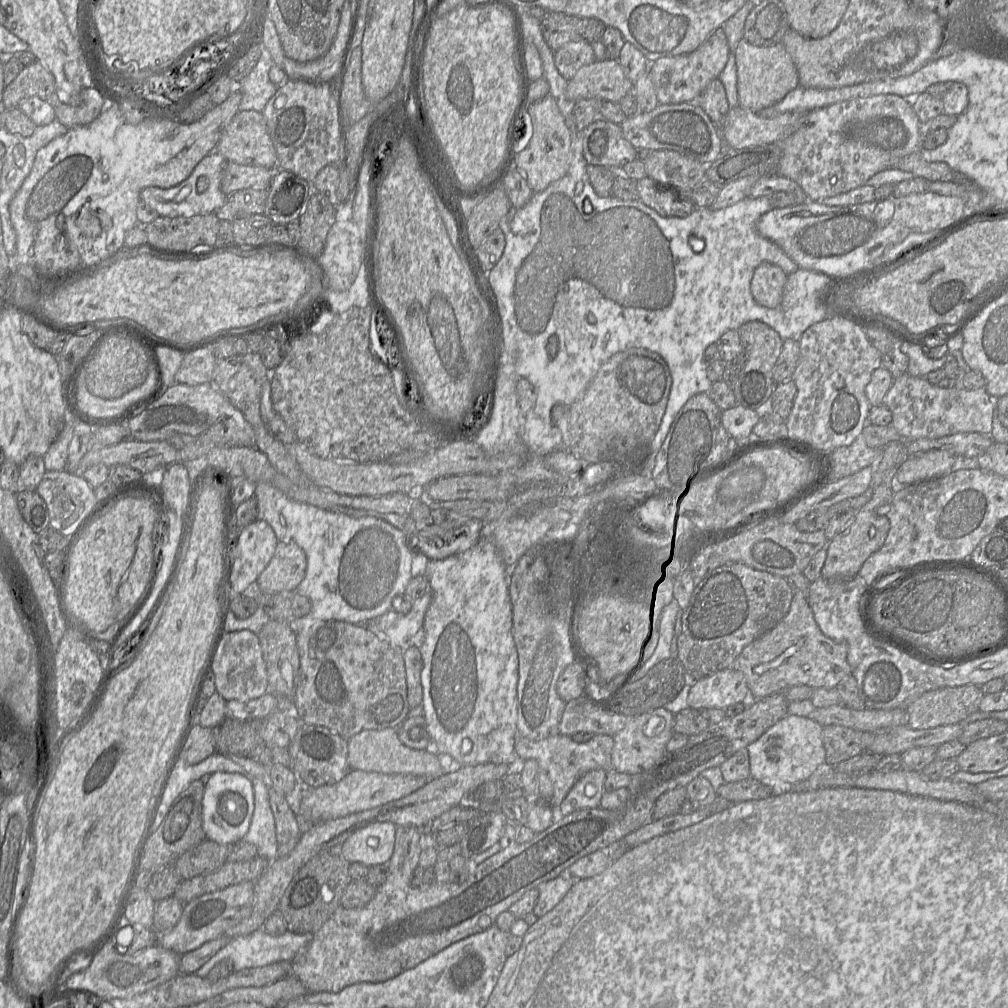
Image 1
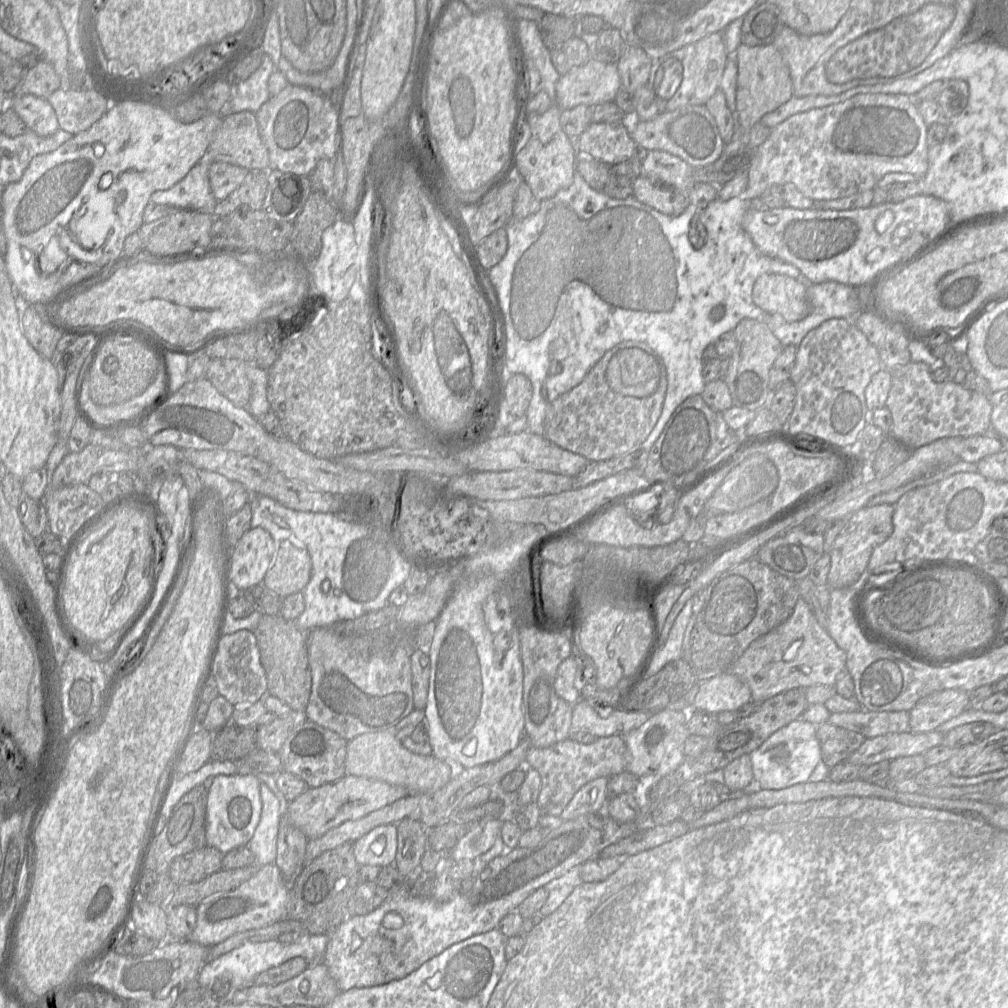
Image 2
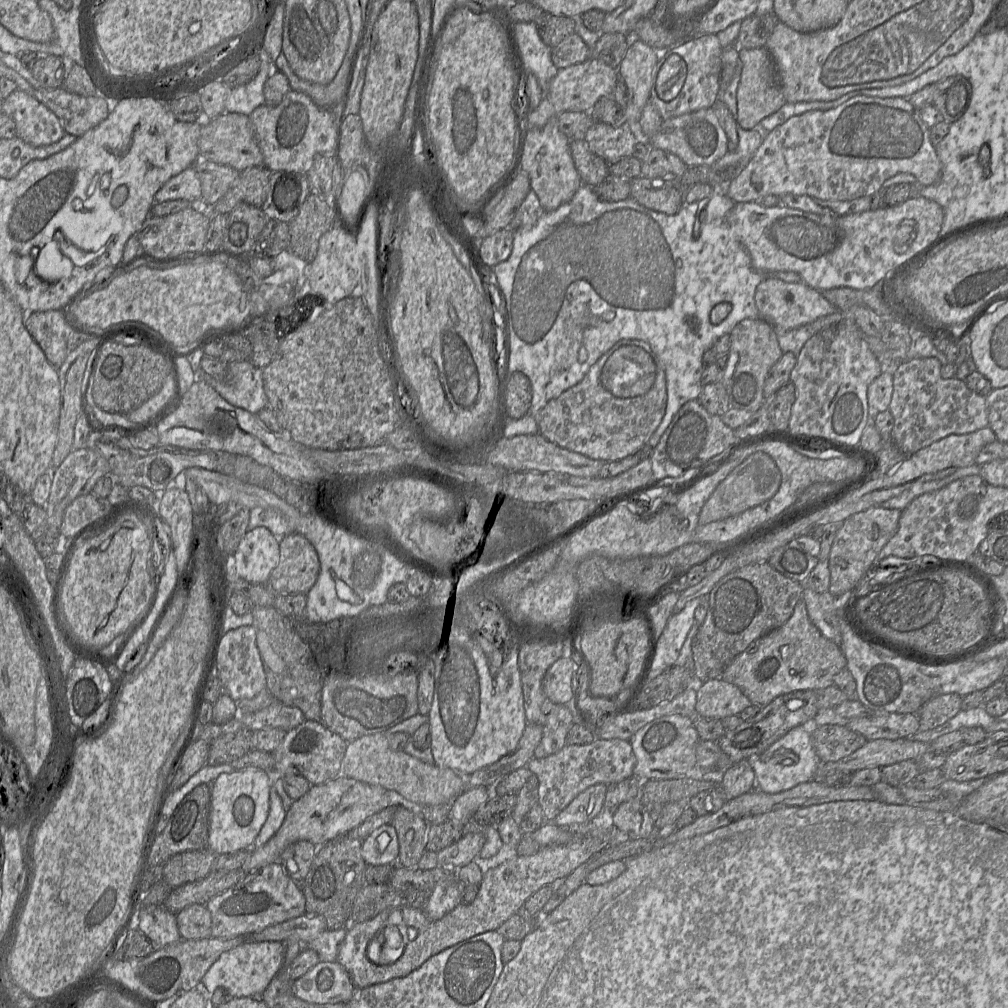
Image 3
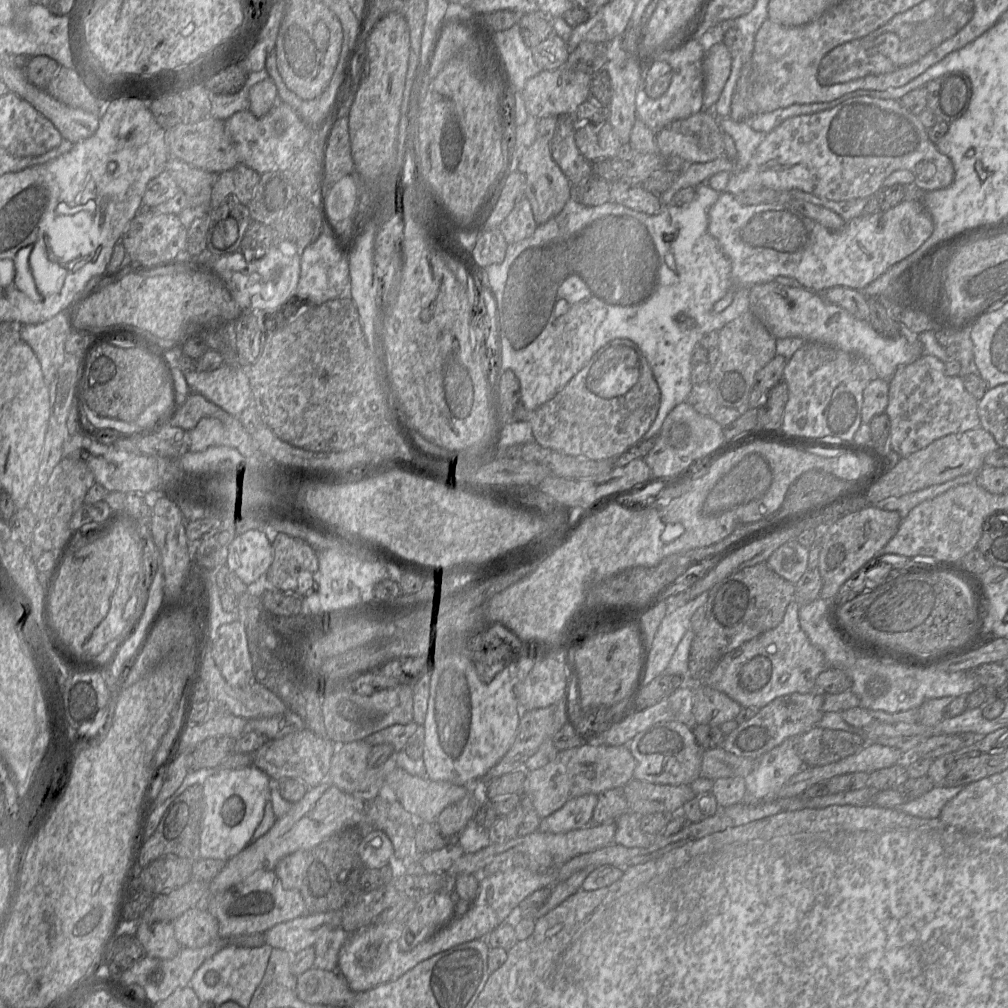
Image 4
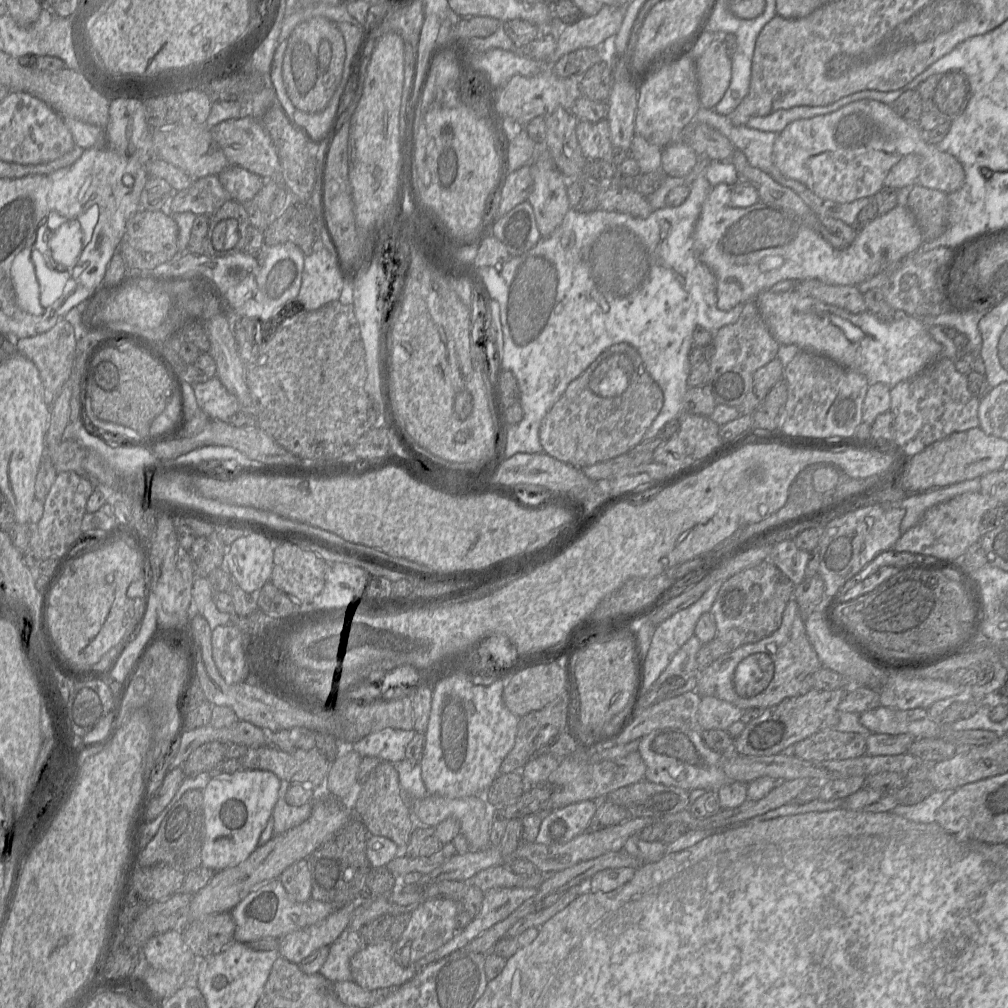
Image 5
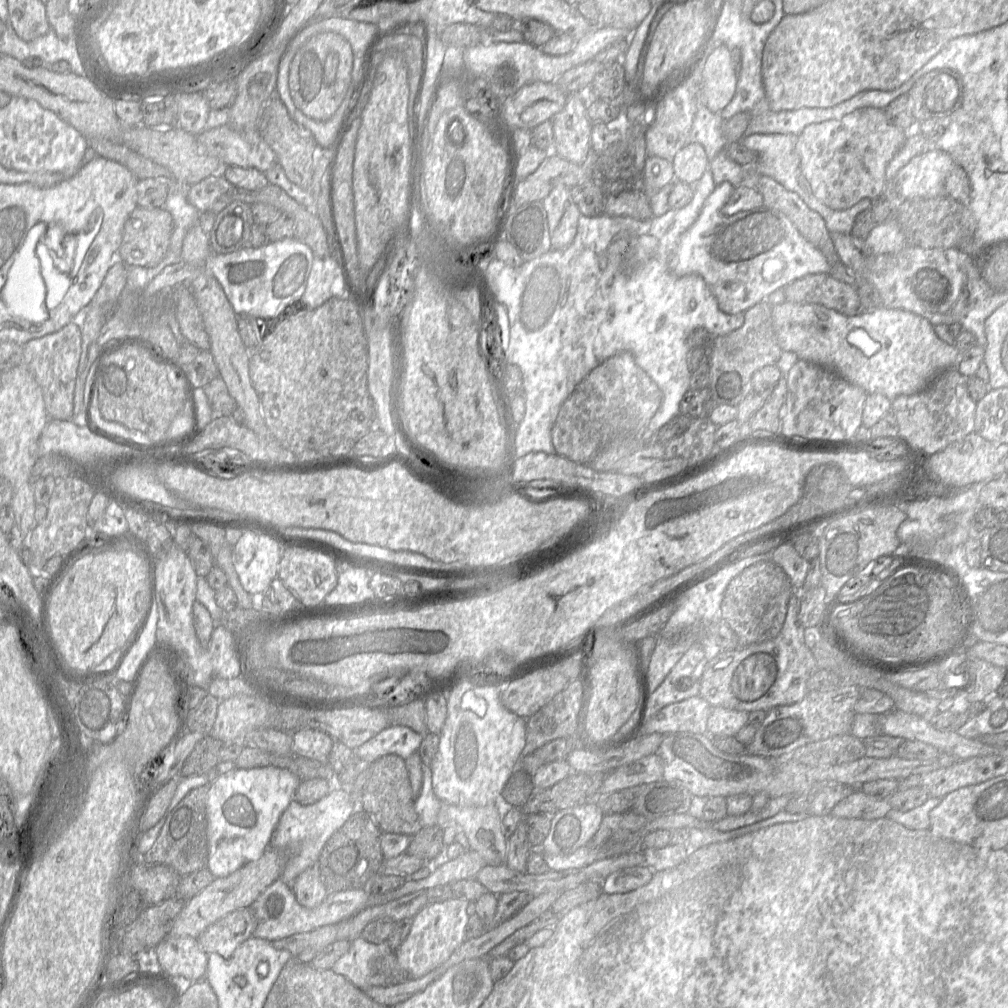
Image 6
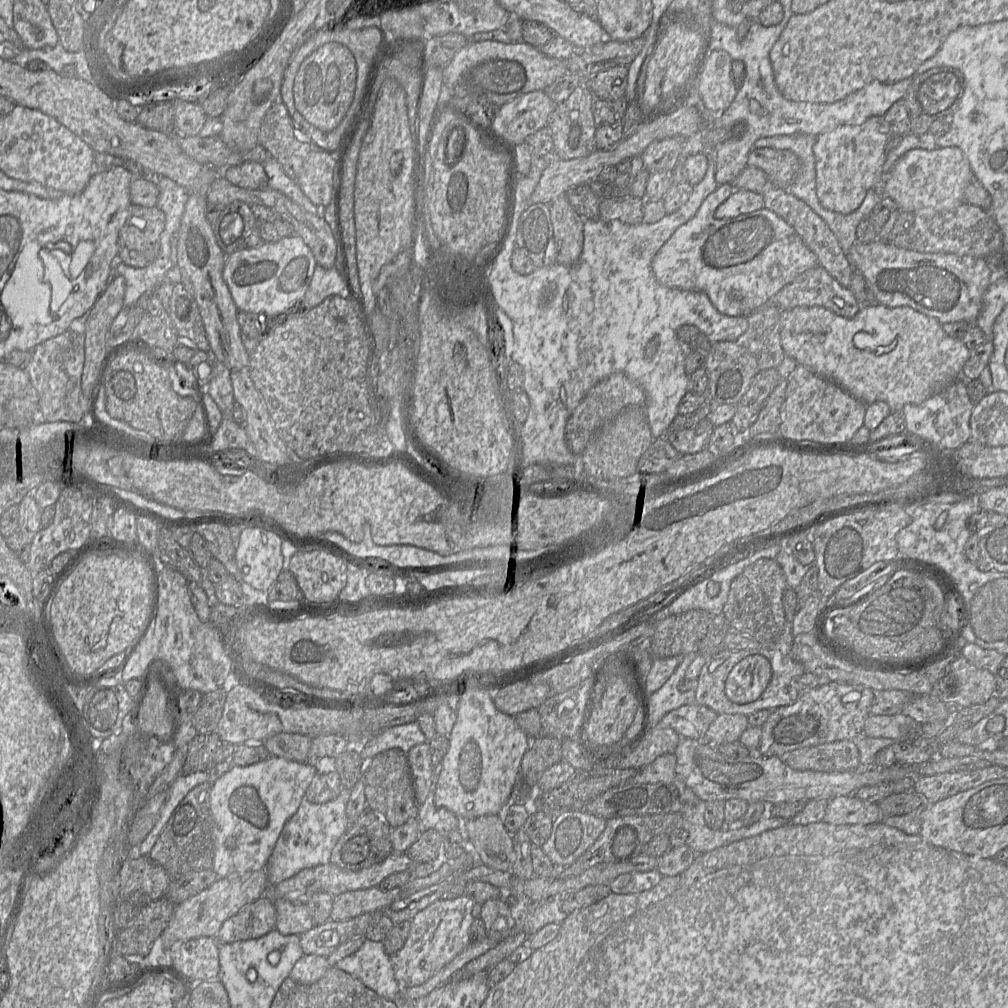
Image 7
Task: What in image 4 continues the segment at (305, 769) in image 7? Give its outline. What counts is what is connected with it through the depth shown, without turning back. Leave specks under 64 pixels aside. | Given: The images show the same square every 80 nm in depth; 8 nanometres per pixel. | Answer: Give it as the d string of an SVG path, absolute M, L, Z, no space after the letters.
M254 765L221 769L203 783L204 811L201 818L200 857L228 860L253 842L265 806L271 801L274 781Z

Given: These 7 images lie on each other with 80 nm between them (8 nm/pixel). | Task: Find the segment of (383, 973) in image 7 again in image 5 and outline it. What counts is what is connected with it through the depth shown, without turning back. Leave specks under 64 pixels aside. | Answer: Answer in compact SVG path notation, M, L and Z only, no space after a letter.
M346 930L329 947L329 955L319 973L331 982L352 980L350 962L366 943L359 933Z

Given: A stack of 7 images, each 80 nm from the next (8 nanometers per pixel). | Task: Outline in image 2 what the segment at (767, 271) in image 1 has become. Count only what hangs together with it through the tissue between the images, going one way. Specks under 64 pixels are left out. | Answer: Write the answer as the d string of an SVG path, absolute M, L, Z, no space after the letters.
M764 273L756 279L752 299L762 310L780 314L788 322L805 318L811 310L807 283L777 273Z

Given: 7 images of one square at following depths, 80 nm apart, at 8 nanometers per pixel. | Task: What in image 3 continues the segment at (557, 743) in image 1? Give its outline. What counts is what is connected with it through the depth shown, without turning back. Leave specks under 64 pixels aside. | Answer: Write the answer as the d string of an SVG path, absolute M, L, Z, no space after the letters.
M598 739L590 744L568 745L545 758L533 757L527 764L539 782L538 803L544 818L553 821L581 792L596 784L611 785L633 776L636 757L629 741Z

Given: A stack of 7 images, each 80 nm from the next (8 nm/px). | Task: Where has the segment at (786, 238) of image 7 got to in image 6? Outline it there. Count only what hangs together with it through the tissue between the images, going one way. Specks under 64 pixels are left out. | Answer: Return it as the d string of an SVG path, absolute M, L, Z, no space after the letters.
M724 181L720 184L717 184L714 191L707 197L704 202L704 205L695 220L695 222L682 234L678 245L671 255L668 265L671 272L677 276L684 276L689 274L698 274L700 275L708 287L710 288L711 292L715 296L718 307L720 310L727 314L736 314L739 312L745 312L750 307L754 306L755 304L764 301L767 297L775 290L779 288L784 288L791 282L805 276L808 274L815 274L815 273L830 273L831 265L827 261L826 257L822 254L822 252L816 248L812 243L810 243L807 239L805 239L802 234L798 231L796 226L792 223L792 221L781 211L771 208L765 205L760 207L756 207L750 210L741 211L734 215L727 216L722 213L723 206L727 203L730 196L734 191L734 186L728 182Z

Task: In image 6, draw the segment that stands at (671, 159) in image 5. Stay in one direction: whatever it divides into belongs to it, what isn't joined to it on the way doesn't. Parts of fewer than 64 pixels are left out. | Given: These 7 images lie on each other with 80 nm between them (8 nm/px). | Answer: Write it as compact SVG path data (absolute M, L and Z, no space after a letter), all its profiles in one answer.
M696 142L684 145L673 157L675 180L694 185L709 167L709 160L703 146Z

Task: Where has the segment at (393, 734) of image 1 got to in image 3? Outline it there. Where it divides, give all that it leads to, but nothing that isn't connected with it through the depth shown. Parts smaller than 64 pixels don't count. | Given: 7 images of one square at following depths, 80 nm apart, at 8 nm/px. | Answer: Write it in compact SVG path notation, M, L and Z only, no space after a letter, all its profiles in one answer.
M384 733L362 736L349 742L341 763L340 775L394 790L415 806L448 803L465 791L464 775L459 775L450 768L422 762L403 750L392 750Z

